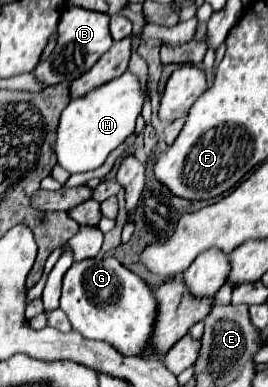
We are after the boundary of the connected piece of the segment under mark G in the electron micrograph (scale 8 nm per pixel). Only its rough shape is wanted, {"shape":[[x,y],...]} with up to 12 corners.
{"shape":[[116,258],[74,262],[72,330],[126,356],[148,344],[156,300]]}

